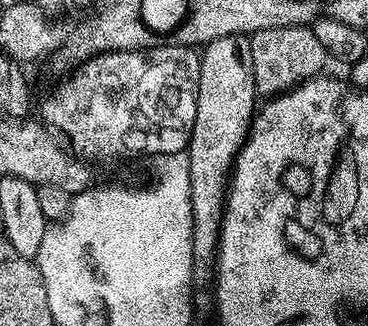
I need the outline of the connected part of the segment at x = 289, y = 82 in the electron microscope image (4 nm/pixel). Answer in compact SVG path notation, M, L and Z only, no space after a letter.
M310 26L261 29L250 36L253 57L253 81L255 94L259 97L284 95L306 79L316 78L329 63L325 45L313 37Z

